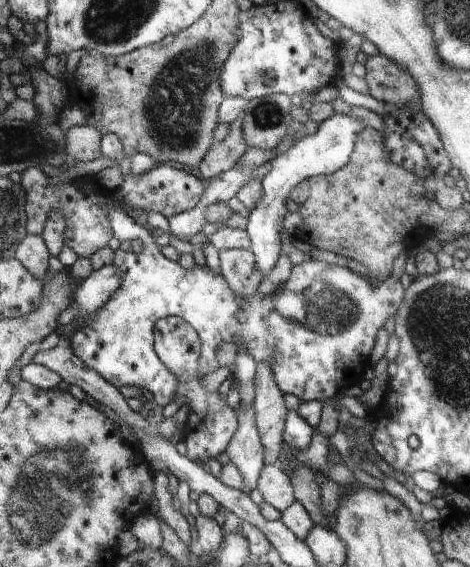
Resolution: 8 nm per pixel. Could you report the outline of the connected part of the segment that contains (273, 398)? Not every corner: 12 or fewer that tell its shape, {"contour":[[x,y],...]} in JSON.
{"contour":[[257,363],[253,405],[264,463],[276,466],[288,411],[270,363]]}

